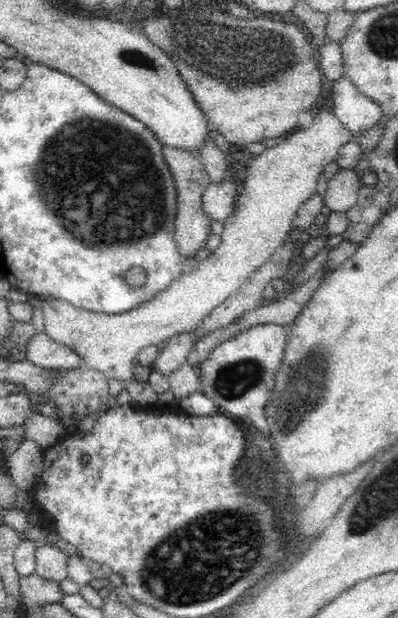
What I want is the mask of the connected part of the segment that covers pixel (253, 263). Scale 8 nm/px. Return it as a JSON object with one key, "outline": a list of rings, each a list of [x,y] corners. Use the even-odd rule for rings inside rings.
{"outline":[[[319,111],[308,128],[297,128],[279,140],[274,147],[266,148],[248,162],[246,185],[239,198],[236,199],[236,206],[230,217],[223,223],[224,230],[218,249],[205,260],[200,260],[191,272],[183,273],[179,279],[176,279],[172,285],[151,301],[118,315],[76,309],[62,300],[43,300],[40,306],[44,316],[43,333],[51,341],[74,350],[80,356],[80,361],[84,366],[96,369],[109,380],[116,379],[124,383],[133,378],[134,359],[143,347],[158,345],[161,342],[166,344],[178,334],[196,329],[207,315],[210,315],[214,309],[220,307],[226,299],[242,288],[254,271],[265,265],[276,250],[286,243],[286,235],[292,228],[300,206],[316,194],[316,184],[320,175],[324,174],[324,167],[336,162],[340,148],[351,141],[352,134],[342,126],[334,112]]]}

